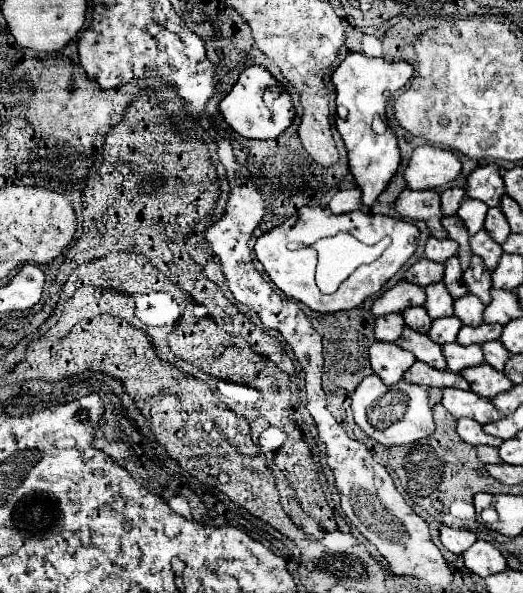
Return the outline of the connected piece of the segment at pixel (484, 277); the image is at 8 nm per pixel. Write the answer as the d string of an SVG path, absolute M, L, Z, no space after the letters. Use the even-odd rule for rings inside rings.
M471 258L471 266L463 272L463 282L469 288L471 294L475 294L485 306L491 302L489 290L491 290L491 272L483 268L483 262L479 258ZM477 270L477 274L475 274Z

